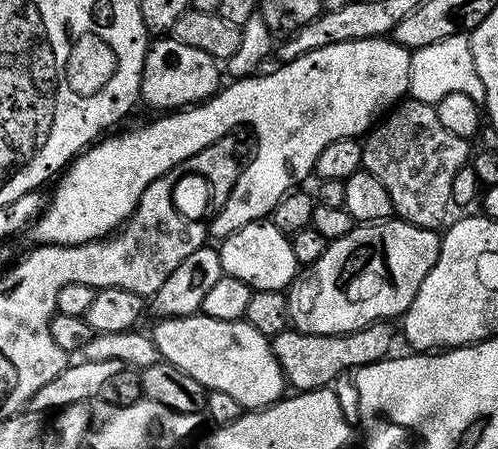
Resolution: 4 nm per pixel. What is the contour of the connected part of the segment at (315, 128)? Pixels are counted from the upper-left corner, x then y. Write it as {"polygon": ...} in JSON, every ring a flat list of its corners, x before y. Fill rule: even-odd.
{"polygon":[[389,37,335,43,331,47,323,47,319,51,296,57,294,61,278,64,274,73,230,80,229,86,226,84,218,88,208,101,203,101,200,105,154,116,157,118,150,125,129,129,118,137,106,136,90,145,60,174,59,180,52,186,53,198,50,201,48,198,41,216,31,226,34,242,37,245,82,245,110,236,129,220,143,191,147,191,152,181,171,172,179,163,191,159,191,155,199,155,199,151,203,151,211,143,230,136,234,132,232,129,250,125,253,128,253,137,257,140,253,158,246,165,244,162,227,203,215,215,214,221,217,222,209,225,210,238,230,237,232,233,239,231,239,227,268,218,273,208,290,190,300,186,297,184,314,172,316,160,328,144,345,138,357,139,368,133,379,115,398,104,409,93,410,56,410,50,396,45]]}

